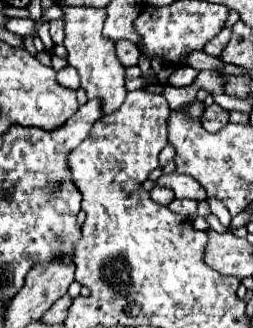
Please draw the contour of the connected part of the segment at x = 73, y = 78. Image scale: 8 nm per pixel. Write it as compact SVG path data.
M65 67L65 69L61 69L61 71L57 71L57 81L61 83L61 85L65 85L65 87L69 87L69 89L79 89L79 75L77 75L77 71L73 69L73 67Z

